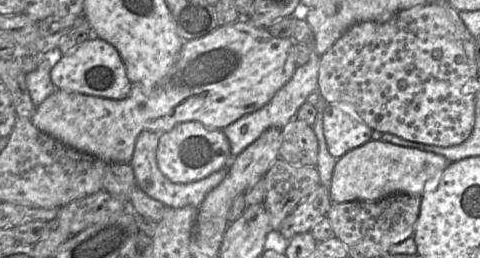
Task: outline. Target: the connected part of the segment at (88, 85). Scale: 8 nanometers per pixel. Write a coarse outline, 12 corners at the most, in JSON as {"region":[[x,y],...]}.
{"region":[[91,36],[51,68],[57,90],[114,100],[132,88],[118,51]]}

